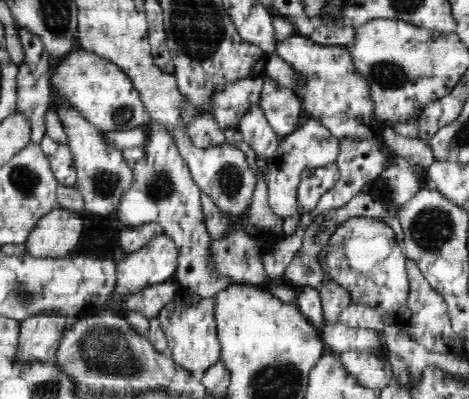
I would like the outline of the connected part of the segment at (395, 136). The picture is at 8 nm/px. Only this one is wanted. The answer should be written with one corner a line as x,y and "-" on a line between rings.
384,125
379,135
388,146
389,151
396,152
399,157
404,157
414,164
419,164
425,171
434,163
432,148
427,140
422,138
406,138
398,134
390,125

